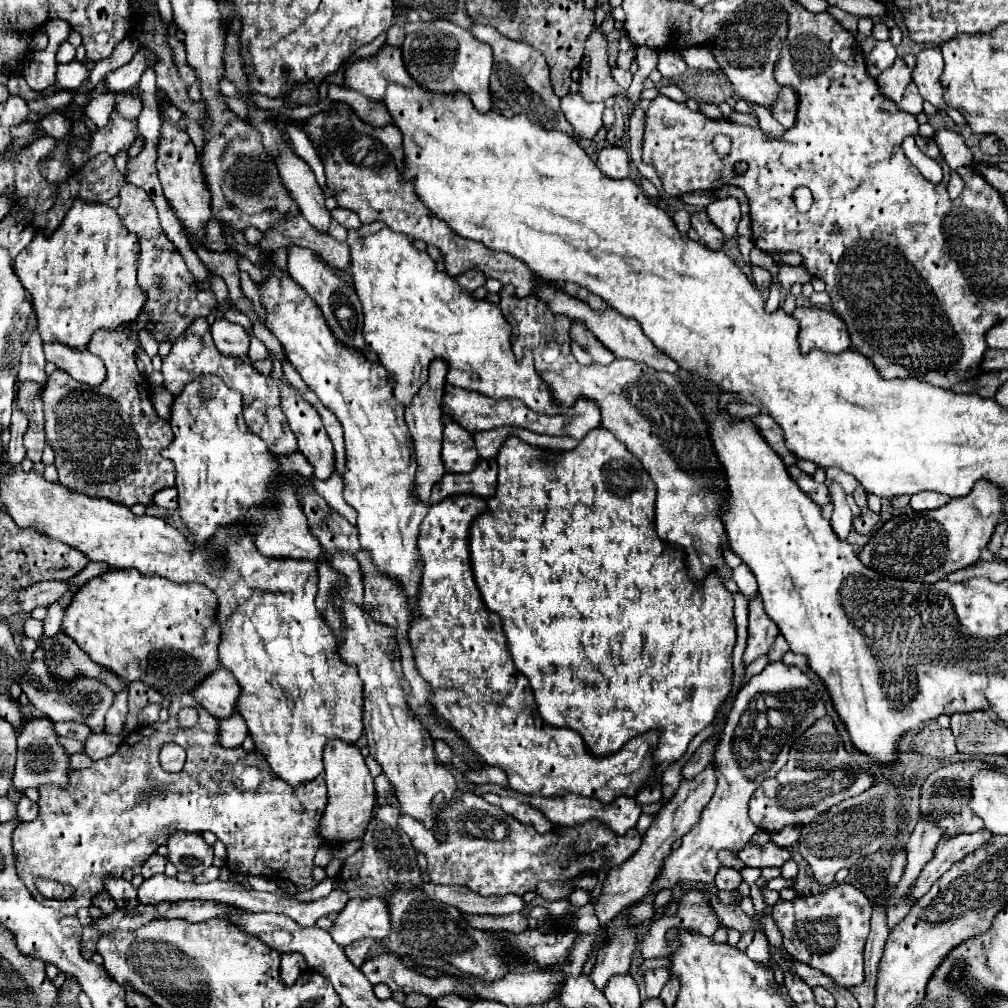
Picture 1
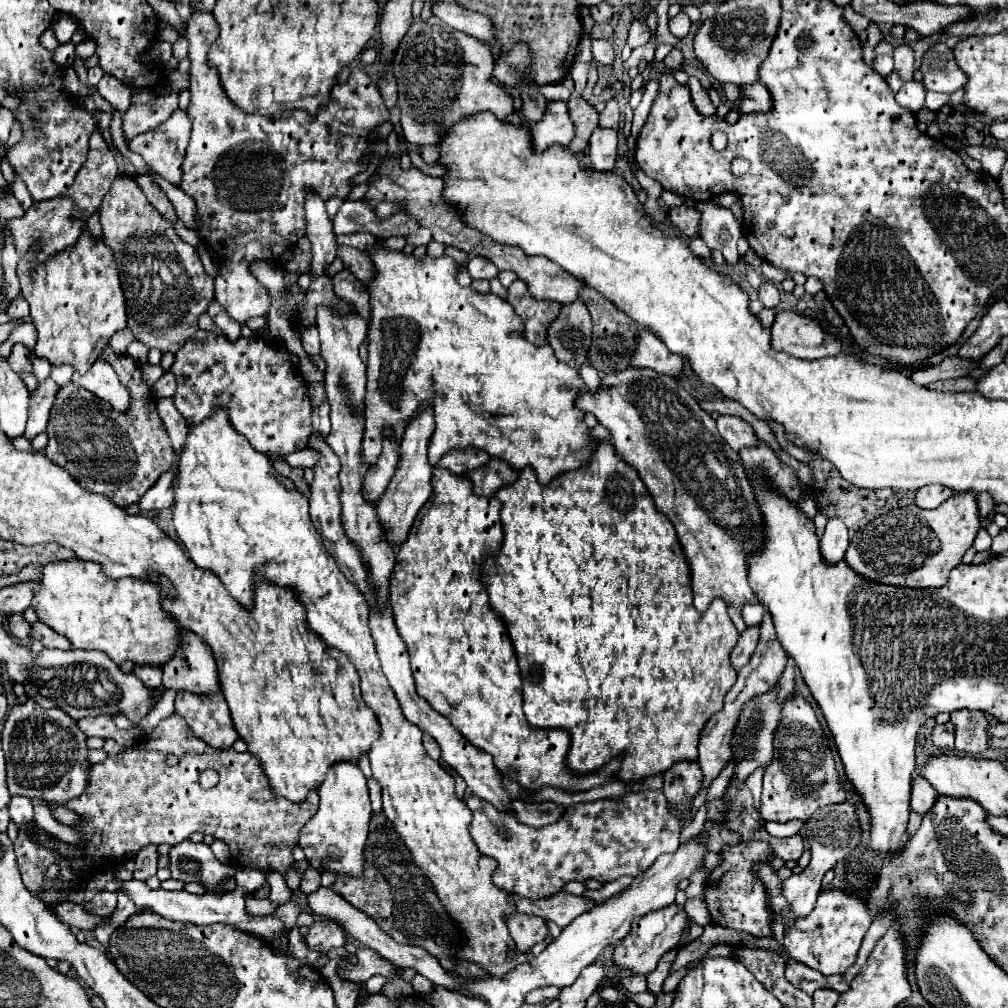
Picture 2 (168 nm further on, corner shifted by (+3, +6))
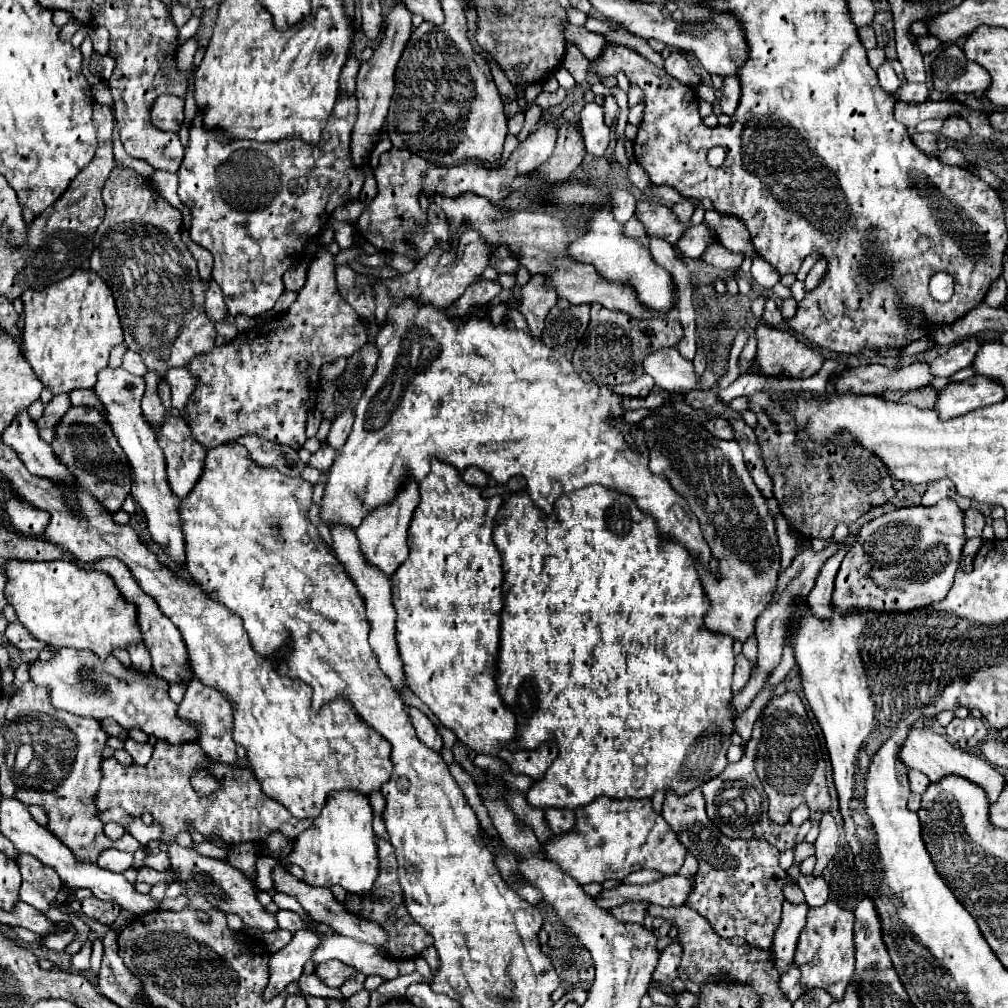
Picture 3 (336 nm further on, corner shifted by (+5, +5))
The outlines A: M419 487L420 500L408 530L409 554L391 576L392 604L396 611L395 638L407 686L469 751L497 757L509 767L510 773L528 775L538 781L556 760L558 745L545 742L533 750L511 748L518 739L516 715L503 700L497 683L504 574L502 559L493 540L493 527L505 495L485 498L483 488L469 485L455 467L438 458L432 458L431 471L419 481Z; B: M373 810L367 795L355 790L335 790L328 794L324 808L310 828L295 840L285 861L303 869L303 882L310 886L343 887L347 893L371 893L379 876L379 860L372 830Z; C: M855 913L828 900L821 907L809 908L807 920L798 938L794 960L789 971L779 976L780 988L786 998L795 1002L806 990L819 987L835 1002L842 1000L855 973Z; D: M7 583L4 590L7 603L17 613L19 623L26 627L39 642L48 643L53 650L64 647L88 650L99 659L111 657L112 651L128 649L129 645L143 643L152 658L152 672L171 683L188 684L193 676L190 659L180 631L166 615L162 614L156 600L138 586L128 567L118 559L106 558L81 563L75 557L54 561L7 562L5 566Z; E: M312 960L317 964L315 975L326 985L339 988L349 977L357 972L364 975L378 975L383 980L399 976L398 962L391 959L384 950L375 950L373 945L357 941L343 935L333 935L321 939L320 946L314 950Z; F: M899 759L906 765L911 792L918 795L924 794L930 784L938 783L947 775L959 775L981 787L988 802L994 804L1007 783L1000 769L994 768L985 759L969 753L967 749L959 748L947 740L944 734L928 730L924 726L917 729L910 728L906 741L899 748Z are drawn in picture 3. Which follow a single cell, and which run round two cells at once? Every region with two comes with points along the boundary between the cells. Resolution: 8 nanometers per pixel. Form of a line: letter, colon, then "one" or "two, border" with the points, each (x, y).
A: one
B: one
C: two, border (794, 963), (799, 972), (799, 980), (807, 989)
D: two, border (66, 558), (109, 576), (122, 596), (136, 608), (143, 642)
E: two, border (317, 964), (330, 958), (338, 958), (350, 964), (357, 971)
F: two, border (907, 768), (914, 768), (923, 772), (931, 783)

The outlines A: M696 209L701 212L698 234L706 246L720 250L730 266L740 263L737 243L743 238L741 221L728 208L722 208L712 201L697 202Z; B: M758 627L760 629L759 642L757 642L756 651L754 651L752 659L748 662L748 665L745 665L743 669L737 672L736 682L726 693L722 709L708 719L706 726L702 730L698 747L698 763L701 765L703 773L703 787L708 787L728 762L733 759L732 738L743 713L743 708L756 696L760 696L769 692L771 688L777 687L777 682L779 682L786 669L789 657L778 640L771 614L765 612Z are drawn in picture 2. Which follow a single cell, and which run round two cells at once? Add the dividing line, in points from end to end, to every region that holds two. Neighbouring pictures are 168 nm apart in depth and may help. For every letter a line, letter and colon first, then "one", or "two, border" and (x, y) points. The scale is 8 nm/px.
A: one
B: one

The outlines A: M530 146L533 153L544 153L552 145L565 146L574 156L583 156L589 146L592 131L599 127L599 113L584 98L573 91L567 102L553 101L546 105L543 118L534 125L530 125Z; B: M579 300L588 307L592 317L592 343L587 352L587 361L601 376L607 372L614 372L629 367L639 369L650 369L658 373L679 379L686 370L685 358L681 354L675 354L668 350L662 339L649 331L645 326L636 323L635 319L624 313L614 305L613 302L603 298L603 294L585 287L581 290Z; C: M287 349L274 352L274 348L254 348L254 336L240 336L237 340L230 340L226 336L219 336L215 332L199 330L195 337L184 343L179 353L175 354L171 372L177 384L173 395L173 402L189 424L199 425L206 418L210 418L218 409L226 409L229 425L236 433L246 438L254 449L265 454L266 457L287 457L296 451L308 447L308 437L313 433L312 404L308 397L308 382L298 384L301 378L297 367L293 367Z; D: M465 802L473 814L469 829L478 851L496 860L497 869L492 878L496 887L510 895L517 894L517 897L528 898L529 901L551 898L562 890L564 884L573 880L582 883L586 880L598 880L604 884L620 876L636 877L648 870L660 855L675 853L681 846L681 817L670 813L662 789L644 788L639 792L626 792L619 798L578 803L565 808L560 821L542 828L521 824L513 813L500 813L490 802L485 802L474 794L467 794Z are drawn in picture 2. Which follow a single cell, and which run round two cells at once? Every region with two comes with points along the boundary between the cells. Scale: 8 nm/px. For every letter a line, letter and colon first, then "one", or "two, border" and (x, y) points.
A: two, border (567, 102), (567, 113), (573, 130), (571, 140), (565, 147)
B: two, border (648, 331), (643, 332), (636, 341), (634, 355), (630, 361), (631, 366)
C: one
D: one

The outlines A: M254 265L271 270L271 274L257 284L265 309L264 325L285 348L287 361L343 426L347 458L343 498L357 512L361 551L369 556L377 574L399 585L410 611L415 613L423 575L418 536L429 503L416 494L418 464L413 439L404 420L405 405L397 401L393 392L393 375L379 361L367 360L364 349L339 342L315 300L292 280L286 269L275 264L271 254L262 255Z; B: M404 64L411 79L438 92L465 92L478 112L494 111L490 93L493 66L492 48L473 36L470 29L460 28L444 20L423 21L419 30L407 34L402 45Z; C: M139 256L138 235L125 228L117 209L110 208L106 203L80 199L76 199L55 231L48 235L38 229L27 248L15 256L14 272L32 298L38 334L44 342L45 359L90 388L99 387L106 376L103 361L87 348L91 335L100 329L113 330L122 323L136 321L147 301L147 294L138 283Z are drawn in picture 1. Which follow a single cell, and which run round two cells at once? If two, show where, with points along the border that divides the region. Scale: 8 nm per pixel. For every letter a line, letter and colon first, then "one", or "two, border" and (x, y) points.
A: one
B: one
C: two, border (44, 343), (52, 339), (58, 339), (62, 343), (73, 347), (86, 348)

